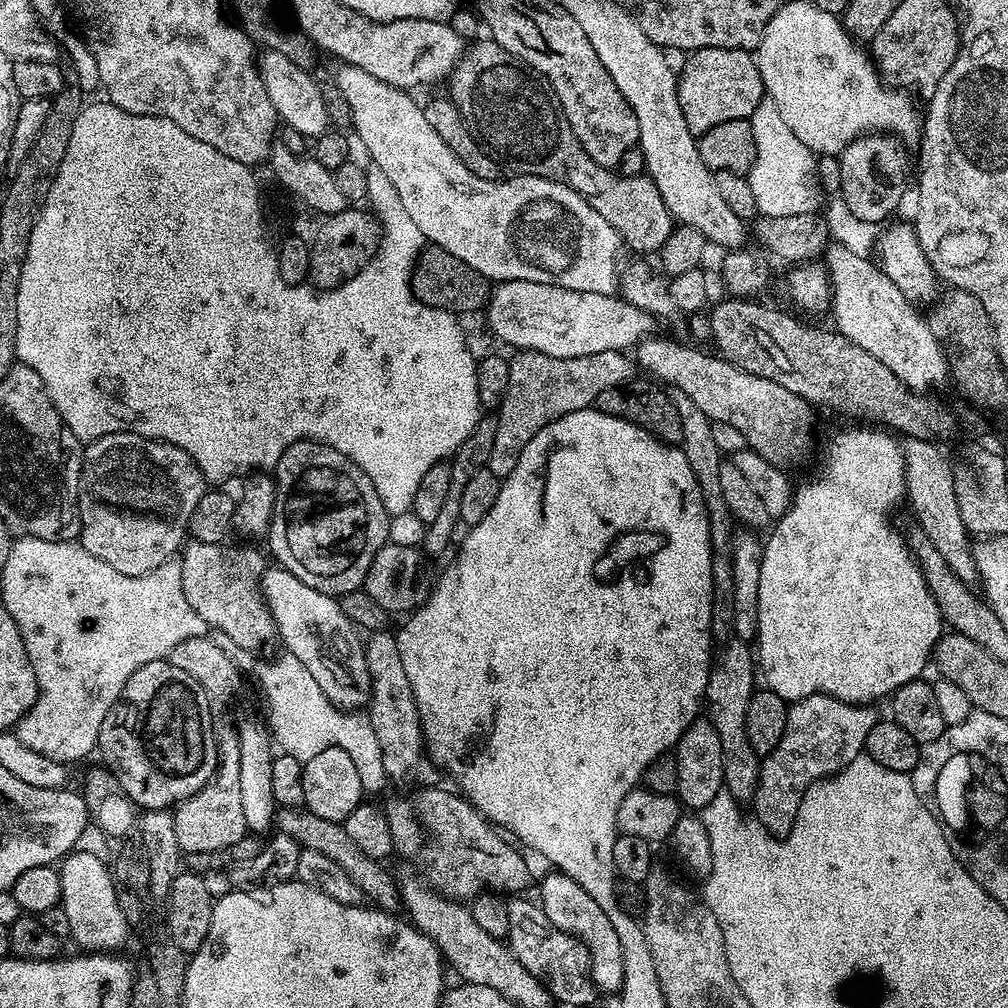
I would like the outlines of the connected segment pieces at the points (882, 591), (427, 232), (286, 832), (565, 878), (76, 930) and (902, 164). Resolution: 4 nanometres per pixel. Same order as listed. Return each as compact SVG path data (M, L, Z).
M866 426L870 428L844 428L841 432L836 432L832 436L832 441L828 444L828 457L824 460L824 469L821 470L820 473L817 474L816 477L813 478L809 484L804 484L795 489L792 493L791 504L788 509L786 509L784 516L780 517L775 521L774 527L767 533L768 541L765 539L763 541L762 547L763 552L761 554L761 577L759 579L759 587L758 587L758 618L757 618L757 637L758 637L758 645L760 644L760 652L758 648L758 668L762 673L762 680L764 680L767 687L774 694L778 694L782 699L795 702L801 700L802 698L806 698L807 696L813 696L814 694L818 694L821 692L822 694L826 694L827 696L833 696L834 698L838 698L842 702L846 702L847 704L866 704L871 705L872 700L880 700L883 698L891 697L892 693L896 692L902 686L906 686L906 682L910 682L911 680L919 680L921 677L925 675L924 667L929 667L930 661L934 656L934 649L936 647L936 643L940 641L940 637L942 633L945 631L946 625L944 622L943 616L940 614L940 607L938 606L938 602L934 598L934 594L930 594L930 590L928 589L928 583L926 582L926 578L924 577L924 571L920 569L919 564L916 563L915 556L912 555L911 547L906 543L905 537L904 540L899 536L898 533L892 529L892 520L888 517L888 511L891 510L895 504L903 505L906 500L906 468L904 466L904 450L901 444L901 441L898 439L891 431L885 430L880 426Z
M341 63L340 69L336 72L334 83L336 89L342 94L342 98L346 98L346 102L352 111L351 127L356 128L356 136L364 143L364 148L368 151L368 160L373 164L377 164L382 170L382 174L386 174L386 178L390 178L390 182L394 186L394 190L398 190L398 198L402 198L402 206L406 206L406 210L410 213L410 218L414 218L414 222L418 225L418 230L422 230L425 241L429 245L436 245L442 250L449 251L455 258L460 258L466 265L472 266L478 274L482 274L491 282L503 282L506 280L525 280L526 282L542 282L543 284L553 284L554 286L562 286L566 290L582 290L583 292L593 292L594 294L613 295L617 291L618 285L622 280L622 266L620 270L620 248L622 249L622 241L620 233L614 231L610 226L610 222L606 222L606 218L602 218L602 214L598 214L598 210L594 210L594 206L590 206L584 197L579 196L570 186L559 184L553 180L546 178L538 178L537 176L521 176L519 174L509 175L501 180L487 180L486 178L478 178L478 174L470 171L467 163L462 159L461 153L450 147L446 142L442 142L434 126L430 126L430 122L426 122L426 114L423 107L418 103L416 105L415 95L409 94L403 88L395 88L386 82L382 82L378 78L374 78L374 74L366 74L366 70L362 70L353 64Z
M280 808L274 817L274 824L279 835L290 836L300 843L301 848L318 850L318 854L326 854L326 858L338 862L342 866L342 870L346 870L346 874L350 874L352 881L359 886L361 893L367 899L368 896L372 899L369 901L375 907L380 908L383 912L393 914L401 911L400 893L394 880L392 882L391 878L380 869L383 867L377 861L362 854L362 850L358 850L358 846L354 846L354 842L350 842L343 823L330 822L330 818L318 818L318 814L300 808Z
M552 870L549 873L549 876L541 882L540 896L538 895L538 903L543 908L546 918L550 918L550 922L554 922L558 930L577 936L583 942L588 950L590 974L597 989L601 993L619 993L624 977L622 946L618 946L618 933L614 931L614 926L610 926L610 918L606 918L602 906L598 906L598 902L594 902L594 898L590 898L590 894L586 894L586 890L582 890L582 886L574 882L574 878L570 878L565 872Z
M76 850L59 861L58 871L62 882L60 904L66 910L66 918L70 918L71 939L88 952L112 954L120 950L128 940L130 925L126 914L122 914L122 906L118 906L109 865L92 854Z
M868 133L860 136L841 152L838 158L838 192L839 195L842 194L842 200L851 219L879 225L887 221L890 218L888 216L899 206L904 194L908 162L903 147L905 148L905 145L890 134Z

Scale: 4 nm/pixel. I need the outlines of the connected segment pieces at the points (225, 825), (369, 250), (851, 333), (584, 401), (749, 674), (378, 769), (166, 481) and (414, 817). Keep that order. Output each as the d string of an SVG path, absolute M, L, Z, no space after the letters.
M211 780L198 794L186 798L174 808L174 830L178 834L178 846L184 854L206 854L206 850L226 850L243 836L249 835L242 804L236 804L236 792L228 788L236 780Z
M349 206L338 214L325 216L319 222L320 229L316 237L310 240L309 277L317 289L327 290L336 288L345 280L354 278L374 258L380 245L382 224L375 215L363 212L360 208Z
M832 242L826 249L826 267L832 283L830 316L836 319L835 331L862 346L866 354L874 354L915 392L927 393L949 379L948 360L927 319L916 313L917 305L909 302L869 257L854 254L843 242Z
M602 350L602 354L586 354L582 358L550 358L550 354L541 352L517 351L508 361L510 386L506 386L504 401L495 413L498 435L486 465L490 471L501 478L508 476L526 442L530 442L542 426L574 410L593 407L602 390L633 379L638 368L626 357L624 352L614 350Z
M737 638L729 639L728 642L724 653L721 656L719 653L718 666L713 667L708 676L704 699L707 719L712 721L714 730L718 730L718 739L722 742L725 789L736 801L745 802L755 797L760 777L761 757L757 756L754 746L750 746L750 734L746 734L746 710L758 684L758 672L754 667L753 649Z
M287 654L270 661L261 670L260 680L264 683L264 696L268 699L266 727L283 755L303 762L314 758L314 754L322 754L322 750L341 748L354 761L365 793L380 792L384 787L389 787L386 766L382 766L382 749L378 746L374 726L370 726L363 711L336 707L330 698L326 698L322 686L314 680L314 674L310 674L298 658Z
M115 432L114 434L106 434L102 438L91 441L91 443L85 448L88 449L85 450L84 456L82 455L82 463L80 465L79 544L86 550L90 550L90 554L94 554L94 558L102 558L102 562L106 562L106 566L114 566L114 570L122 570L122 574L130 574L131 576L141 576L150 570L154 570L158 566L169 563L169 561L175 557L172 555L174 555L176 551L176 555L181 551L182 545L185 543L186 537L190 532L194 510L198 506L200 499L204 497L206 491L204 469L196 465L196 459L190 454L186 454L186 450L182 450L178 446L167 444L161 440L151 440L145 436L139 436L133 432Z
M424 788L421 792L414 793L412 800L396 796L389 804L383 805L386 818L390 822L390 834L394 838L395 855L413 860L420 867L419 875L449 900L468 902L488 889L498 894L523 893L520 891L532 880L532 872L524 861L525 853L515 843L505 839L468 799L453 792L447 792L444 788Z

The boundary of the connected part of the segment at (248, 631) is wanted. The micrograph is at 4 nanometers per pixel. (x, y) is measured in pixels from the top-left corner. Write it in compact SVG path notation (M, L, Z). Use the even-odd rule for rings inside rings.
M192 540L183 549L184 560L179 561L184 593L198 618L205 620L209 629L218 628L240 648L264 648L277 639L276 623L260 589L260 578L266 571L265 553L261 552L235 548L232 542L203 544Z

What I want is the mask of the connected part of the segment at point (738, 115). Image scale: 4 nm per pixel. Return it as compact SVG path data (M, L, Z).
M700 48L685 60L688 61L684 69L679 69L676 89L682 118L686 118L686 126L697 138L722 122L751 121L754 110L766 99L762 74L749 49Z

